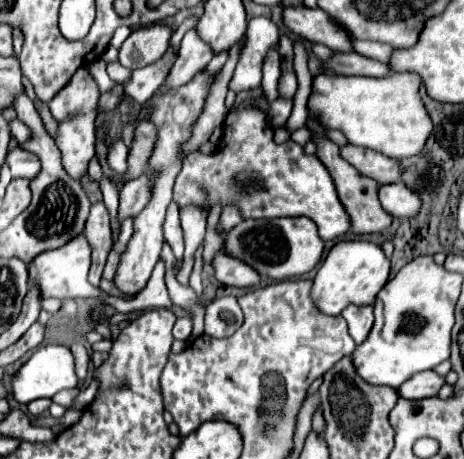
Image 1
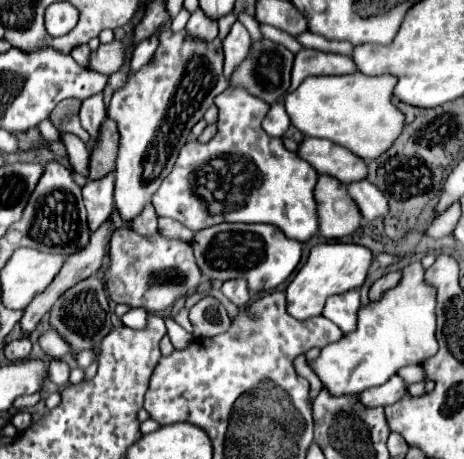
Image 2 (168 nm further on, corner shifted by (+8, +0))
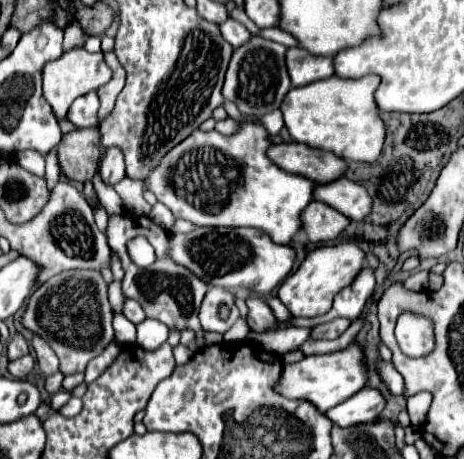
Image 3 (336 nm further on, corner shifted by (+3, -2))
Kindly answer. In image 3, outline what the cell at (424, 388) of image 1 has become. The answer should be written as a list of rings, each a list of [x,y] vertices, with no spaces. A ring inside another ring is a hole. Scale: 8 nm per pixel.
[[[363,388],[357,394],[353,394],[349,400],[341,402],[339,406],[327,410],[327,418],[337,426],[353,426],[359,422],[371,422],[375,420],[387,404],[387,398],[377,388]]]

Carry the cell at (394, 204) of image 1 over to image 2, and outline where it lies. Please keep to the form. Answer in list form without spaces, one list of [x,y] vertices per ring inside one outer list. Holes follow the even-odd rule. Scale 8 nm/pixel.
[[[368,180],[350,182],[348,184],[348,194],[356,202],[364,220],[382,218],[388,212],[388,202],[384,200],[384,194],[374,184],[370,184]]]

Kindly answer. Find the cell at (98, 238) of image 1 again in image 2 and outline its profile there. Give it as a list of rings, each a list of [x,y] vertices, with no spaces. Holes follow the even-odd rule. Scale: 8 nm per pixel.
[[[106,174],[100,180],[90,180],[82,188],[84,206],[88,210],[88,226],[94,232],[100,224],[104,224],[114,208],[114,174]]]

